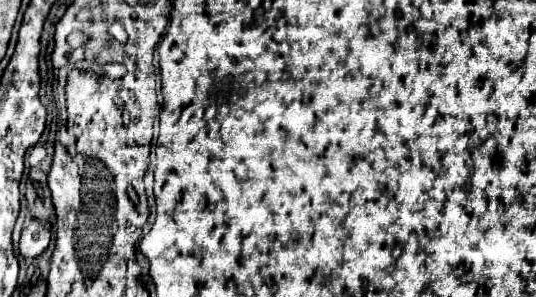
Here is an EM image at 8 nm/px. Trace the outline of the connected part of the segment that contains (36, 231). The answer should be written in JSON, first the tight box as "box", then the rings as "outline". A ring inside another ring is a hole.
{"box":[19,220,49,260],"outline":[[[37,220],[31,222],[31,226],[27,230],[21,232],[21,240],[19,240],[19,252],[23,258],[31,260],[37,258],[47,246],[49,246],[49,230],[43,228]]]}

